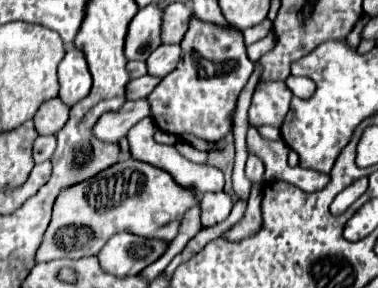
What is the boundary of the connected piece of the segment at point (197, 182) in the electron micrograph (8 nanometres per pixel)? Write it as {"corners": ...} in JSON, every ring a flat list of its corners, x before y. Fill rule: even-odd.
{"corners":[[142,118,136,126,132,126,132,130,128,132,128,144,130,144,130,156,134,160,142,160,142,162,148,162,156,168,162,168,166,172,170,172,174,176,176,182,180,182,182,186,192,186,196,190,196,194,204,194,204,192,212,192,212,190,223,190,224,188,224,174,222,170,214,168,214,166,208,166,208,164,194,164,194,162,188,162,174,146,164,146,164,144,158,144,154,142,154,132,156,132,156,126,152,122,152,118]]}

